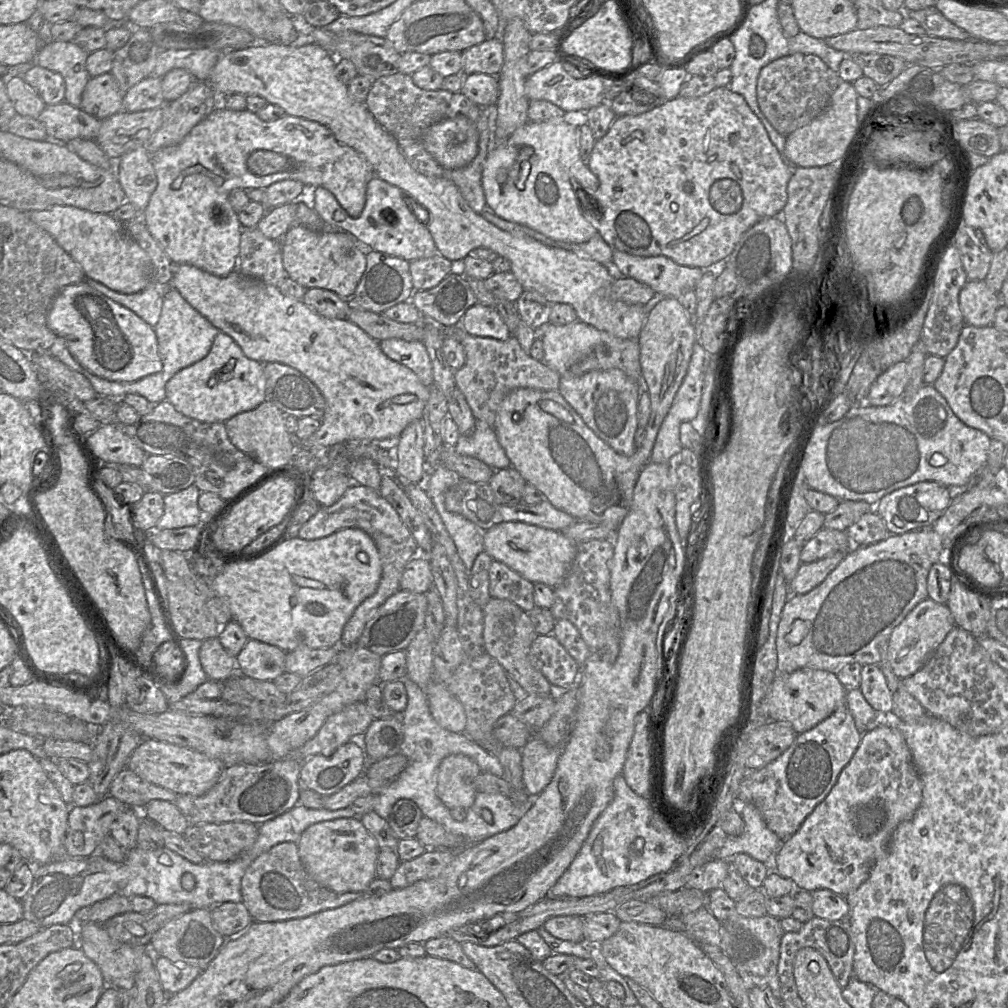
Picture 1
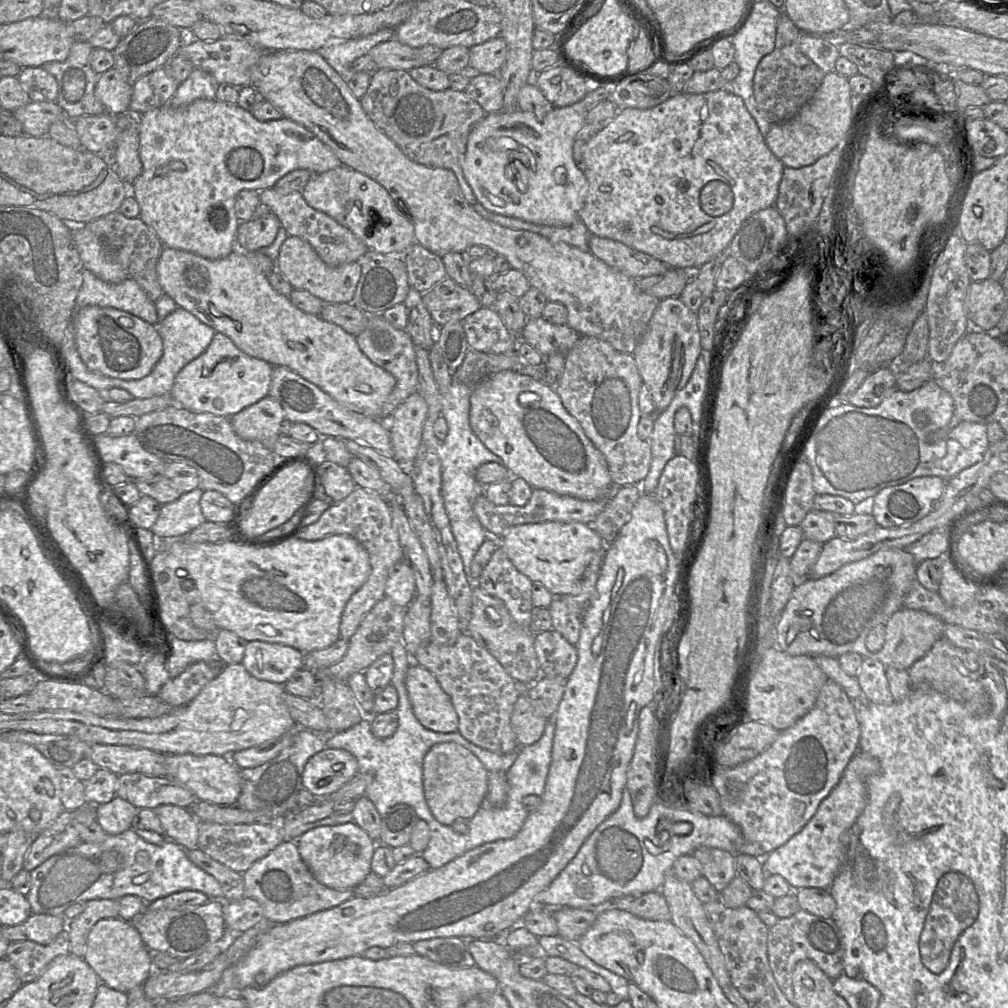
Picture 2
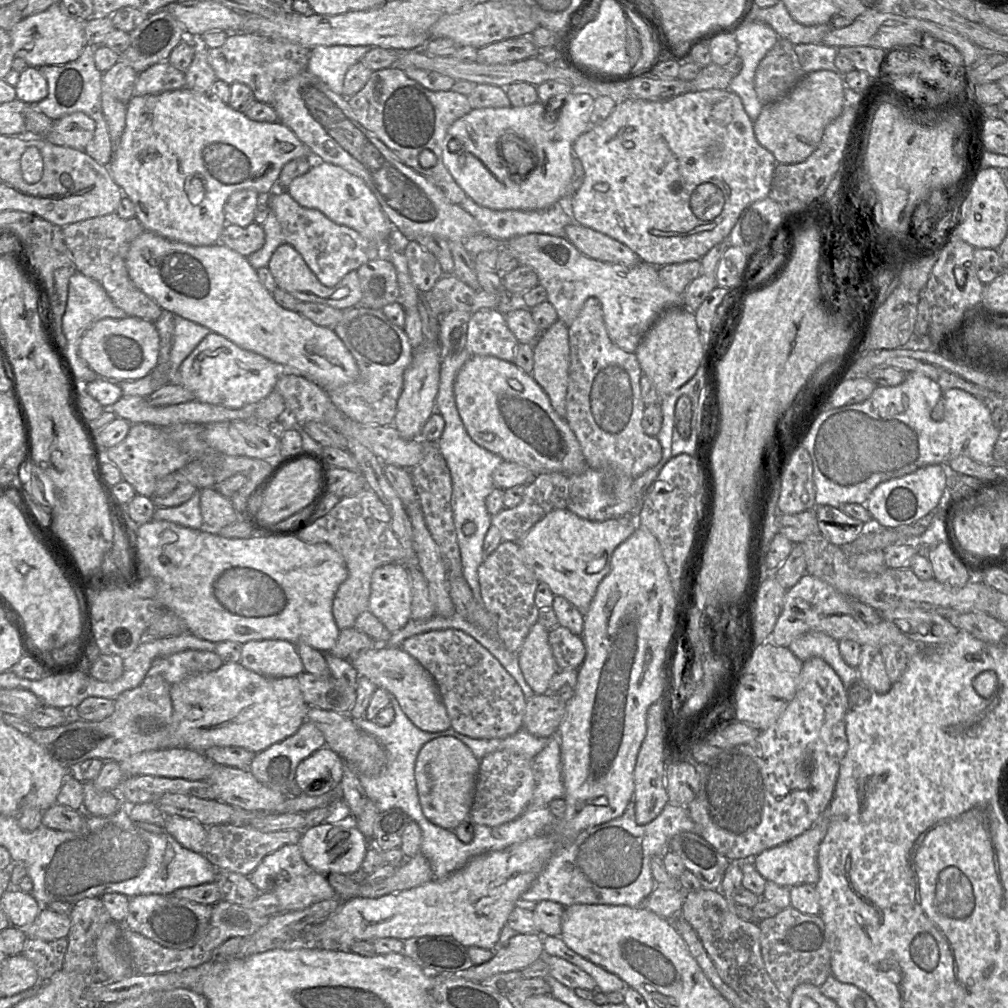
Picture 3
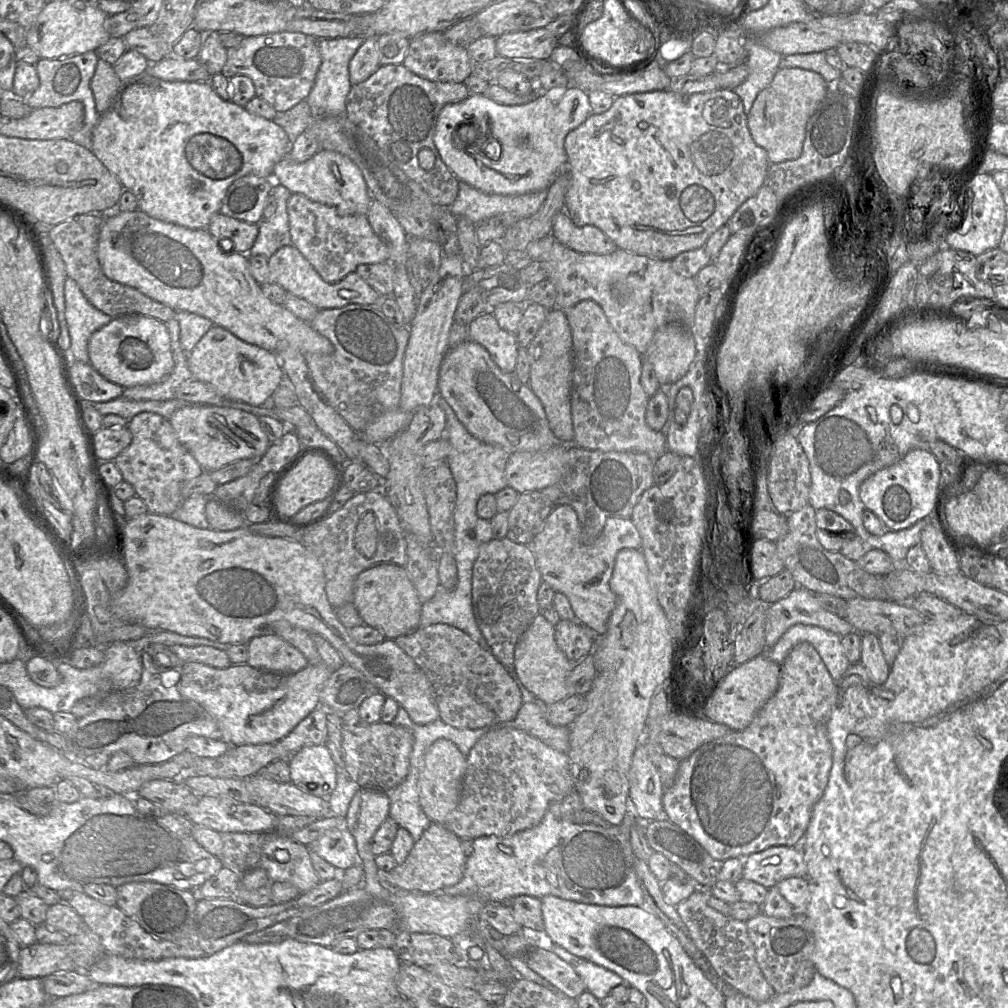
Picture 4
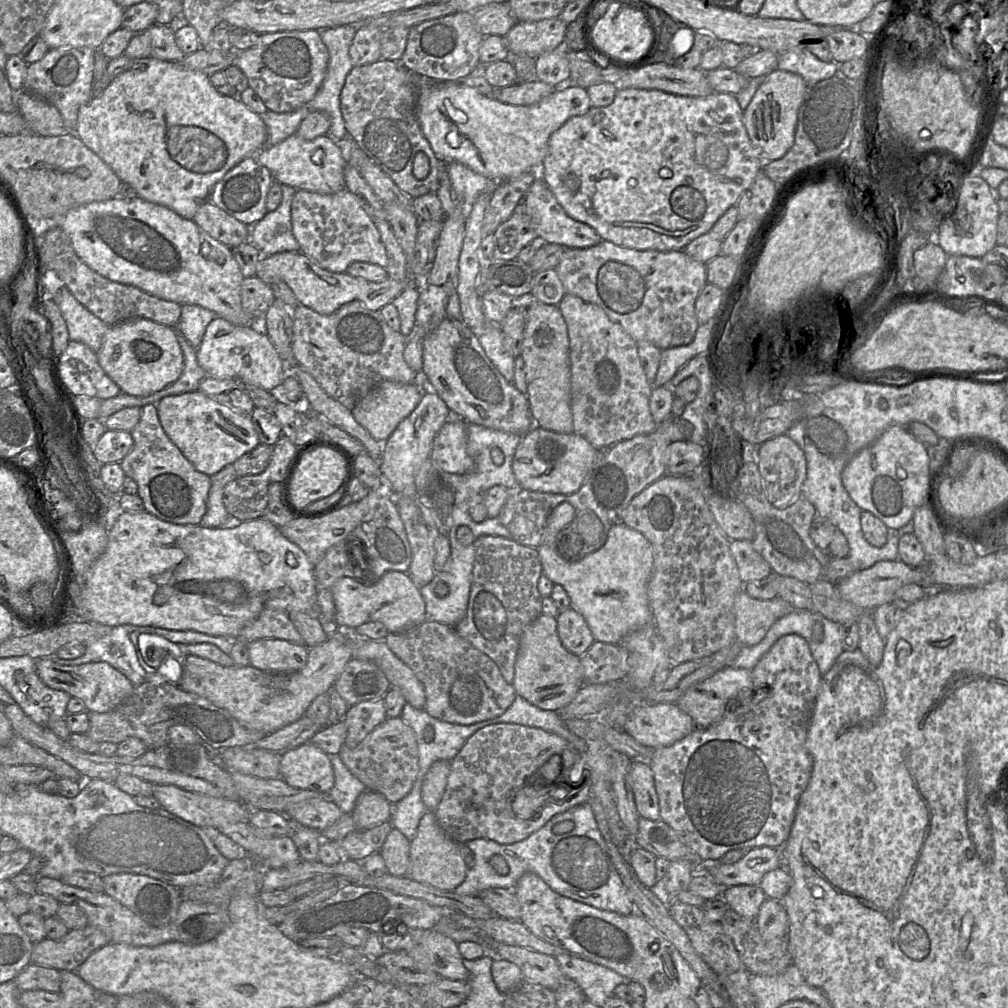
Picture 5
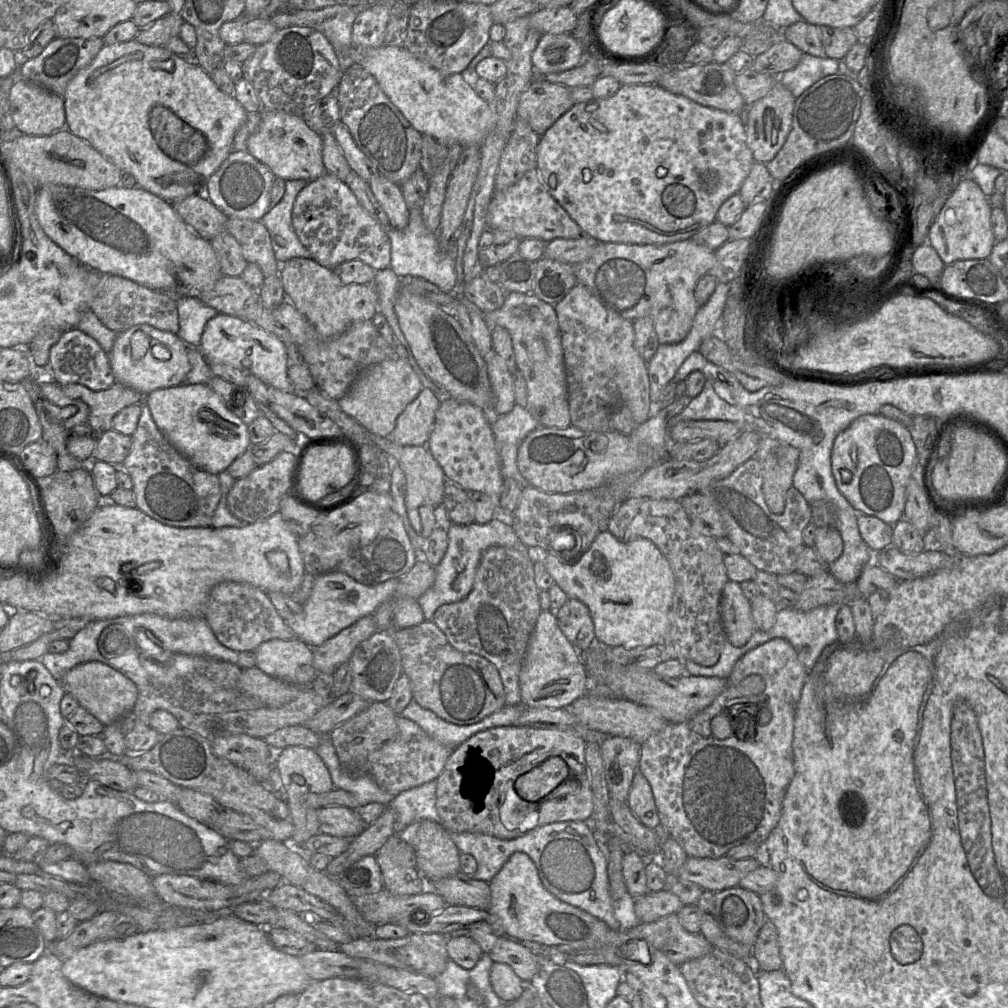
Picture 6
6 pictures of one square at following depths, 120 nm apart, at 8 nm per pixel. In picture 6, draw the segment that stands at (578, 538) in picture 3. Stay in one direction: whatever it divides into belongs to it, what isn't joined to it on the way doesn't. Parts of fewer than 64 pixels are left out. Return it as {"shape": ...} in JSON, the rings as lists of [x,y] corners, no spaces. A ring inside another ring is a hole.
{"shape":[[[604,530],[594,539],[590,548],[574,561],[567,562],[559,554],[552,553],[537,554],[535,557],[540,558],[547,572],[568,598],[576,598],[587,606],[597,643],[622,646],[625,649],[663,644],[670,627],[669,610],[675,592],[675,577],[668,560],[652,541],[638,538],[620,542]]]}

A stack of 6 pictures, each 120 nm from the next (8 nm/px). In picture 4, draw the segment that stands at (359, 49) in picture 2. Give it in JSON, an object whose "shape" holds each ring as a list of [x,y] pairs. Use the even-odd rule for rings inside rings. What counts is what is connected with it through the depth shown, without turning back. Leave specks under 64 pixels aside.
{"shape":[[[351,36],[323,38],[318,41],[321,64],[313,87],[306,98],[313,118],[345,114],[346,98],[352,86],[349,80],[349,62],[361,46],[363,40],[364,37],[362,36]]]}

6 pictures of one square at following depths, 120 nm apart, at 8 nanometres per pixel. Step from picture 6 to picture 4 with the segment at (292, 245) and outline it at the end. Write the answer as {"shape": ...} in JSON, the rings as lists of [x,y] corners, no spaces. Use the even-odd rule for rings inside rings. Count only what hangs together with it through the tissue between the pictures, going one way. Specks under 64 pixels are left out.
{"shape":[[[273,184],[271,193],[277,200],[275,213],[268,219],[262,219],[258,224],[258,235],[248,256],[262,255],[271,257],[279,248],[292,245],[289,230],[287,201],[292,194],[286,187]]]}

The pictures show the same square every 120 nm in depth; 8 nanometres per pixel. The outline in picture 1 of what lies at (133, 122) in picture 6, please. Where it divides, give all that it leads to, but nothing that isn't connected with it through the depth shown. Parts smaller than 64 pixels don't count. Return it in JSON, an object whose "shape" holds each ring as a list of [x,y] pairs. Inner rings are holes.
{"shape":[[[217,108],[199,122],[177,145],[151,155],[157,187],[141,212],[153,238],[175,264],[188,264],[219,277],[237,270],[243,227],[229,202],[234,189],[266,189],[281,180],[297,180],[304,185],[328,189],[352,217],[361,214],[366,202],[368,182],[375,176],[371,164],[353,148],[336,140],[326,126],[301,117],[285,115],[275,121],[262,121],[246,110]]]}

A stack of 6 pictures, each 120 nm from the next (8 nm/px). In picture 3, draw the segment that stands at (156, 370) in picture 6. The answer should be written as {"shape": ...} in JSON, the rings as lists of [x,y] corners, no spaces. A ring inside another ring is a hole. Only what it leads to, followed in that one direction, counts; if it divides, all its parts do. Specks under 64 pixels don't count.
{"shape":[[[138,317],[105,318],[83,334],[79,353],[88,366],[109,381],[137,380],[150,374],[158,364],[160,337],[154,322]]]}

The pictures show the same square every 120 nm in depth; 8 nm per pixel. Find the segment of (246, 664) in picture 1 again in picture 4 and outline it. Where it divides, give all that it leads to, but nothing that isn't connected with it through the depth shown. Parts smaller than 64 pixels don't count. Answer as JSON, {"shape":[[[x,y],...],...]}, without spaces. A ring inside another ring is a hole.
{"shape":[[[272,631],[255,636],[247,647],[246,663],[259,670],[289,674],[298,672],[309,664],[296,647]]]}

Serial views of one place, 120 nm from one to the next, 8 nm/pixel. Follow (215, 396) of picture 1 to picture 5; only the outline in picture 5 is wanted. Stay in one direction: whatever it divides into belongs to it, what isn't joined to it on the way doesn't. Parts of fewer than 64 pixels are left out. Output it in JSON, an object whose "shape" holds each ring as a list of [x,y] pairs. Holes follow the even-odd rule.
{"shape":[[[219,316],[208,324],[201,344],[196,349],[196,356],[206,377],[237,380],[271,394],[280,395],[280,387],[290,373],[260,325],[237,326]]]}

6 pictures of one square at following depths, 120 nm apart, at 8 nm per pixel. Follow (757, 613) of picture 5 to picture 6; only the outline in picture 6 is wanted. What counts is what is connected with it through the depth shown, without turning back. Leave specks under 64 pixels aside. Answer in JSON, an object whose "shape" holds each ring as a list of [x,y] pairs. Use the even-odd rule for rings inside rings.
{"shape":[[[729,580],[722,591],[720,612],[727,640],[735,647],[744,646],[756,631],[751,615],[751,601],[743,594],[740,584]]]}

